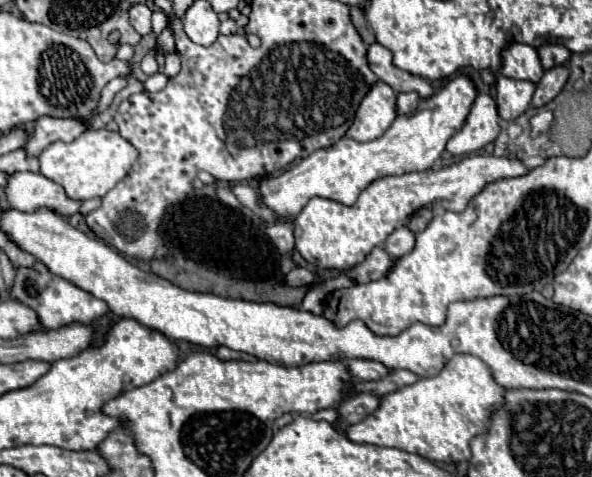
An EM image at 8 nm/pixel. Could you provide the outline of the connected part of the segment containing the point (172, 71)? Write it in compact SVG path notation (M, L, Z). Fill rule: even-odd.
M177 53L167 55L165 57L165 69L163 69L163 73L167 77L175 77L179 71L181 71L181 59L179 59L179 55Z

